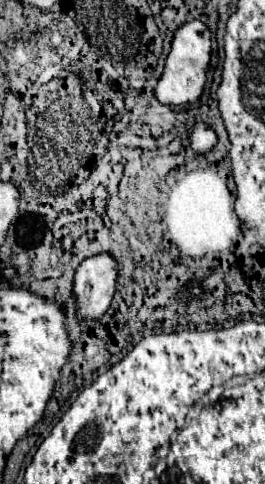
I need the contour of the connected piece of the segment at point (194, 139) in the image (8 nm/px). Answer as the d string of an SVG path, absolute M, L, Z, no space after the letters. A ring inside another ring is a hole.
M203 123L195 125L195 129L191 133L191 145L197 153L207 153L215 145L215 141L217 141L217 136L213 129L205 127Z

